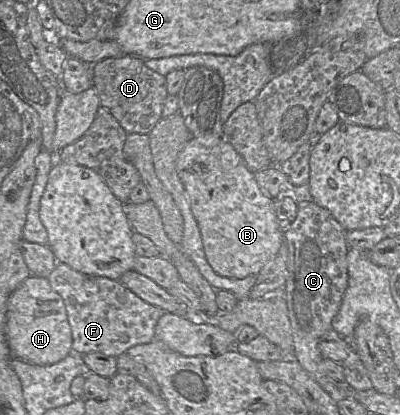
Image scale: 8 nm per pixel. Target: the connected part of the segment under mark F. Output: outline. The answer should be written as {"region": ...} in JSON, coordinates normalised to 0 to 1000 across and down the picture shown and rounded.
{"region":[[[143,634],[118,672],[160,725],[180,798],[180,843],[205,858],[253,848],[293,863],[333,834],[378,827],[398,766],[420,752],[350,720],[295,675],[218,663],[158,634]]]}

